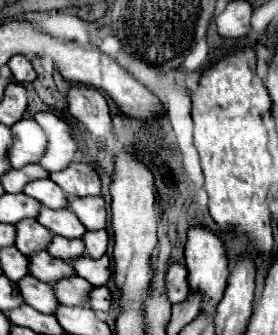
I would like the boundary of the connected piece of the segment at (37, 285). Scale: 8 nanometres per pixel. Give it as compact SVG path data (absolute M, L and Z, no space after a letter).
M24 276L20 282L16 282L18 290L20 290L20 296L24 298L24 302L32 308L36 308L38 312L44 312L44 314L54 314L56 306L58 306L58 300L52 292L52 288L40 280L36 280L34 276Z

